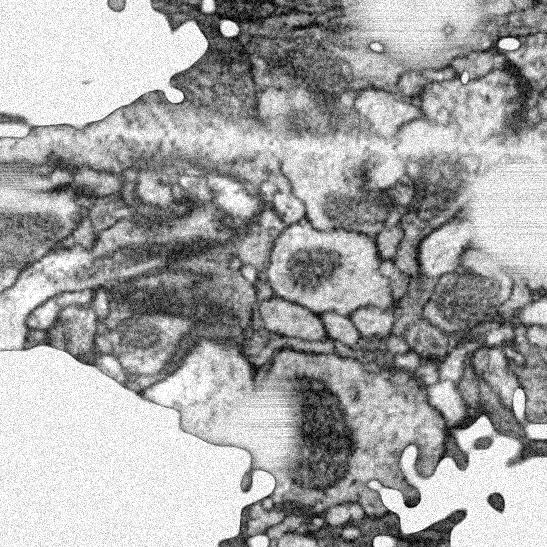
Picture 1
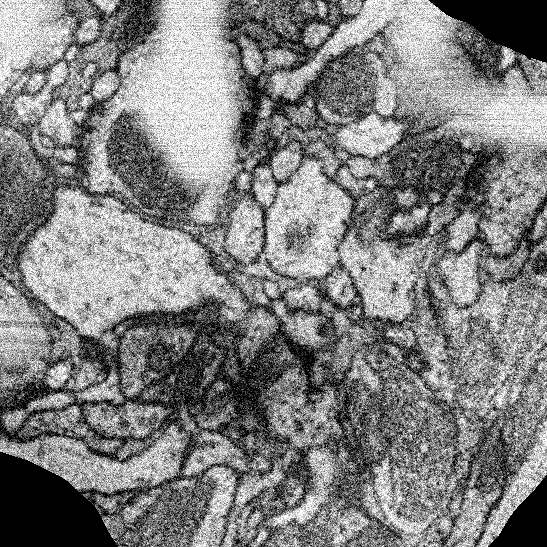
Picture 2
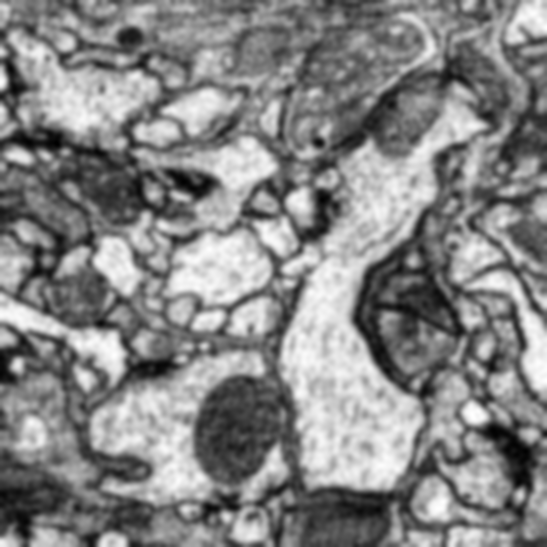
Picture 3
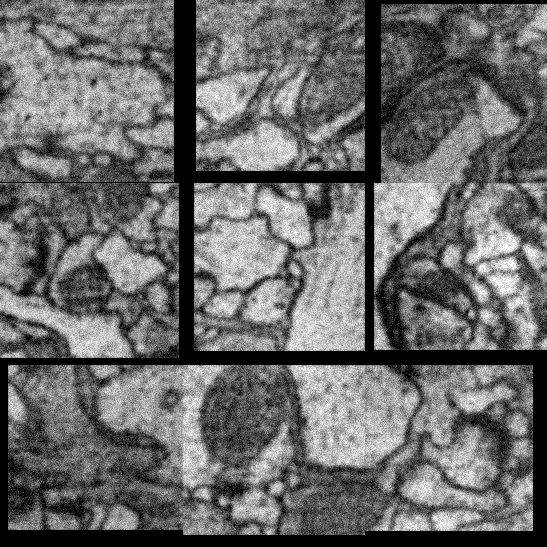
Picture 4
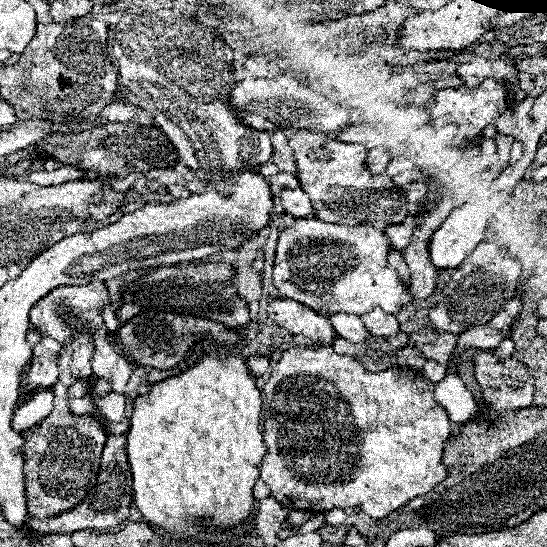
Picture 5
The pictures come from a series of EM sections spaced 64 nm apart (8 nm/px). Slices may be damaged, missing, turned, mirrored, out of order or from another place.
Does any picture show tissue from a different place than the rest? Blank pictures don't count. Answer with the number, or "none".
none

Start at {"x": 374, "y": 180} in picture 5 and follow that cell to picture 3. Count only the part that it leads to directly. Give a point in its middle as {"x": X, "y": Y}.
{"x": 239, "y": 167}

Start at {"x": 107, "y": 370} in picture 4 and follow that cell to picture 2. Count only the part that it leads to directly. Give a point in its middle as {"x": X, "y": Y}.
{"x": 279, "y": 58}

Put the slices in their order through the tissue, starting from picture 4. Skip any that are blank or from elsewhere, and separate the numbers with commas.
4, 3, 2, 1, 5

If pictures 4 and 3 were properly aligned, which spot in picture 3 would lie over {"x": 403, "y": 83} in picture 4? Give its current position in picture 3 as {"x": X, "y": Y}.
{"x": 387, "y": 79}

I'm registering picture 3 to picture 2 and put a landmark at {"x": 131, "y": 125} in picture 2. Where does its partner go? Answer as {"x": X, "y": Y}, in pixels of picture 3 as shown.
{"x": 213, "y": 470}

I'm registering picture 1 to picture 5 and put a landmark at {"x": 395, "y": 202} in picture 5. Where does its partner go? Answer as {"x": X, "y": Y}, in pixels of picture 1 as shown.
{"x": 392, "y": 207}

